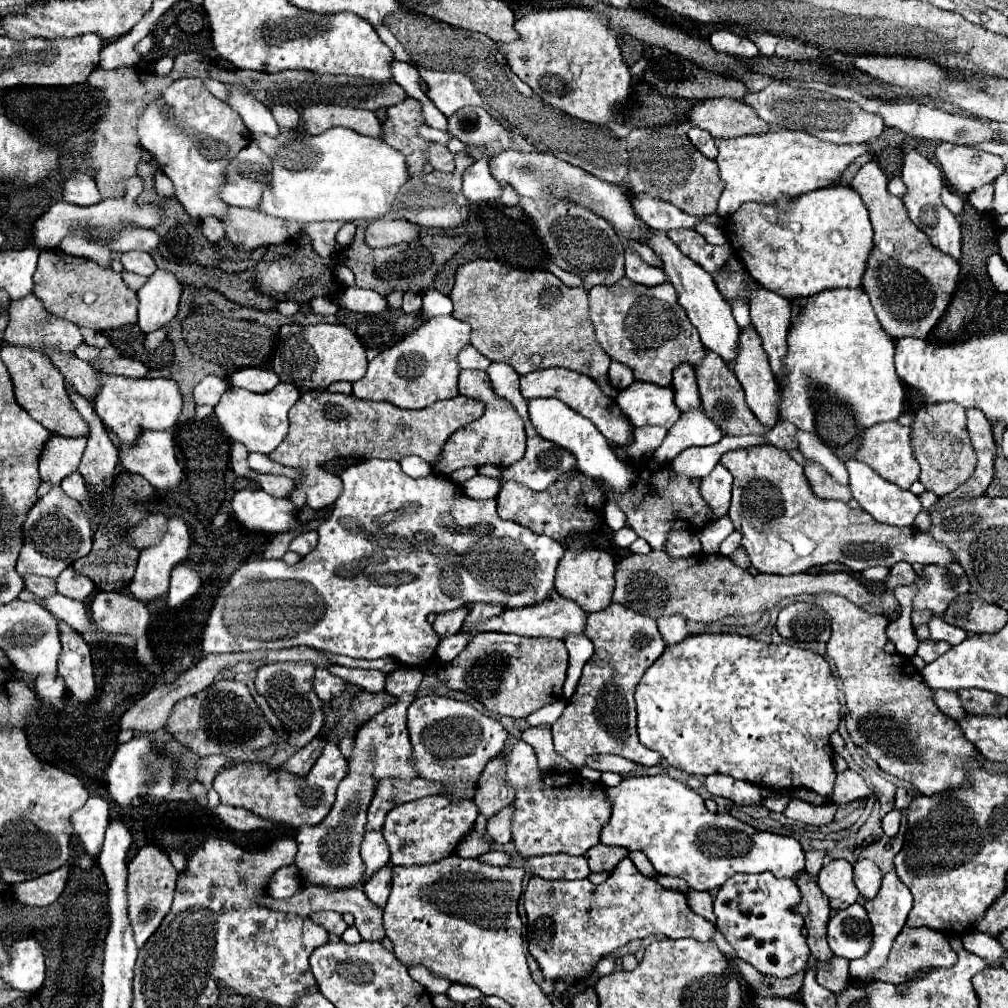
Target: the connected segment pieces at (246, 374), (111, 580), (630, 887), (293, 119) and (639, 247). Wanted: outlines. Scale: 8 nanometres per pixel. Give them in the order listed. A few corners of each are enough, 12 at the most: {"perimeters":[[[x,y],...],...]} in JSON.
{"perimeters":[[[242,368],[230,384],[250,392],[268,392],[278,376],[264,368]],[[98,524],[88,556],[72,564],[100,590],[118,590],[138,550]],[[630,858],[598,886],[532,876],[528,950],[578,984],[648,936],[714,942]],[[274,106],[272,116],[280,132],[298,128],[300,116],[294,108]],[[638,242],[630,246],[646,260],[648,264],[662,270],[662,260],[652,248]]]}

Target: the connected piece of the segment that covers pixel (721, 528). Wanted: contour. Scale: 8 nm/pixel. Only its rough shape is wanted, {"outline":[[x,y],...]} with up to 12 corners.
{"outline":[[728,516],[698,530],[702,552],[718,554],[734,532]]}

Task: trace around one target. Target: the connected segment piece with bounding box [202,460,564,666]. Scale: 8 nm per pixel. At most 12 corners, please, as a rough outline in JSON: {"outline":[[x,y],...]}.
{"outline":[[342,472],[298,564],[248,560],[206,654],[434,660],[564,548],[440,474]]}

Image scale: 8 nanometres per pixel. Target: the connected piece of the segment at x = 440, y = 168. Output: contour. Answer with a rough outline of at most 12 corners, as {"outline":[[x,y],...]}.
{"outline":[[440,144],[430,146],[436,172],[454,172],[454,154]]}

